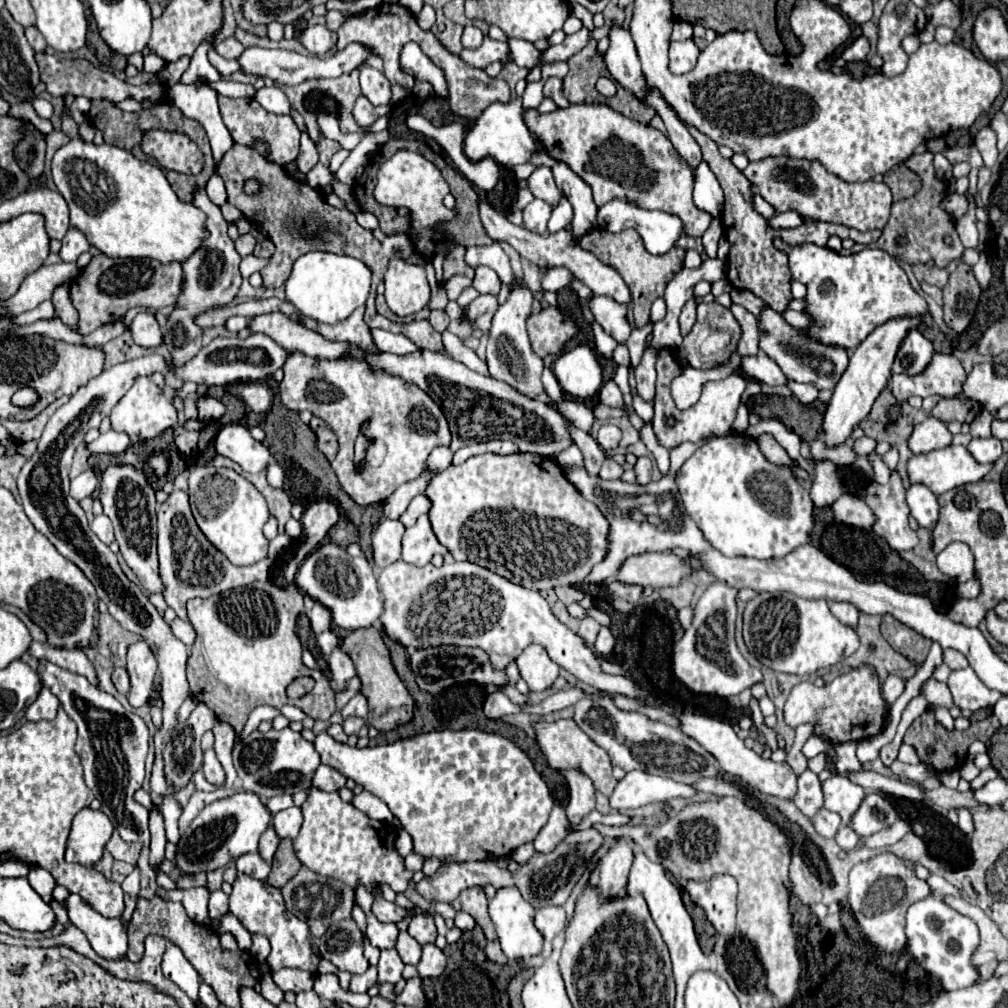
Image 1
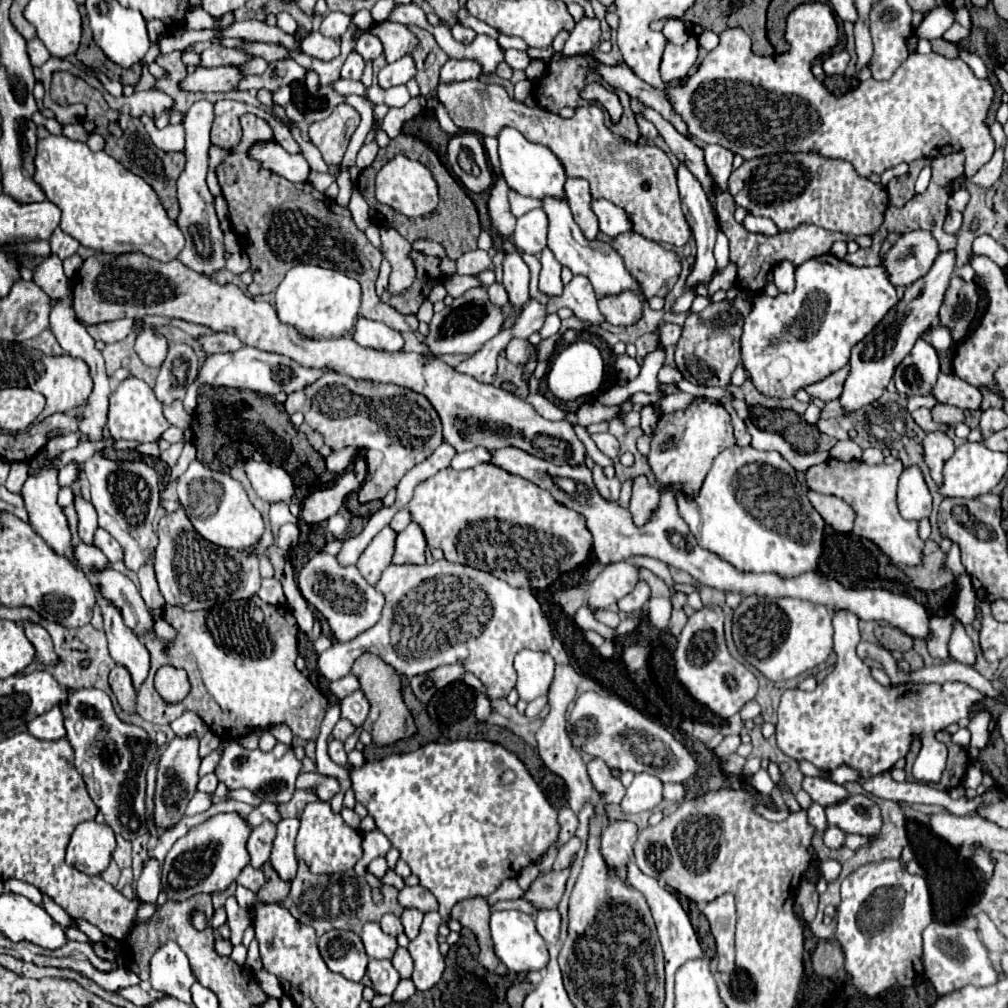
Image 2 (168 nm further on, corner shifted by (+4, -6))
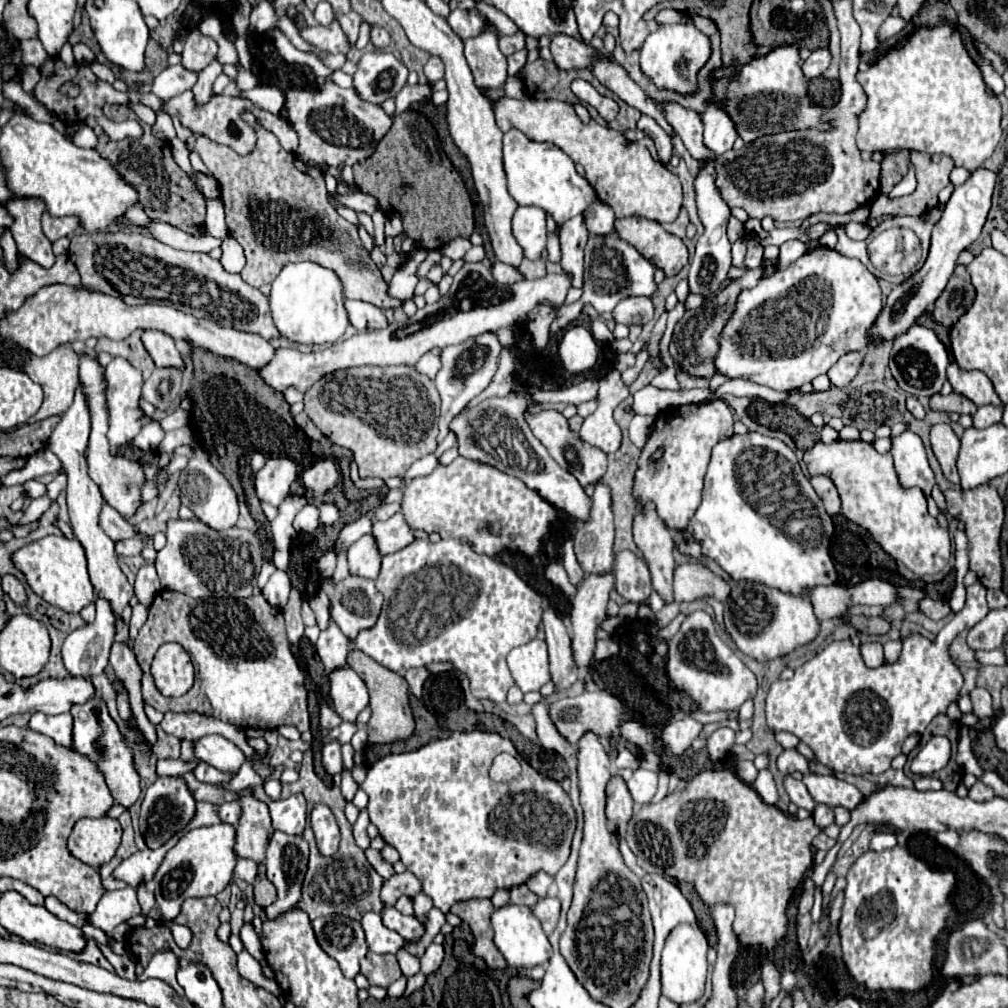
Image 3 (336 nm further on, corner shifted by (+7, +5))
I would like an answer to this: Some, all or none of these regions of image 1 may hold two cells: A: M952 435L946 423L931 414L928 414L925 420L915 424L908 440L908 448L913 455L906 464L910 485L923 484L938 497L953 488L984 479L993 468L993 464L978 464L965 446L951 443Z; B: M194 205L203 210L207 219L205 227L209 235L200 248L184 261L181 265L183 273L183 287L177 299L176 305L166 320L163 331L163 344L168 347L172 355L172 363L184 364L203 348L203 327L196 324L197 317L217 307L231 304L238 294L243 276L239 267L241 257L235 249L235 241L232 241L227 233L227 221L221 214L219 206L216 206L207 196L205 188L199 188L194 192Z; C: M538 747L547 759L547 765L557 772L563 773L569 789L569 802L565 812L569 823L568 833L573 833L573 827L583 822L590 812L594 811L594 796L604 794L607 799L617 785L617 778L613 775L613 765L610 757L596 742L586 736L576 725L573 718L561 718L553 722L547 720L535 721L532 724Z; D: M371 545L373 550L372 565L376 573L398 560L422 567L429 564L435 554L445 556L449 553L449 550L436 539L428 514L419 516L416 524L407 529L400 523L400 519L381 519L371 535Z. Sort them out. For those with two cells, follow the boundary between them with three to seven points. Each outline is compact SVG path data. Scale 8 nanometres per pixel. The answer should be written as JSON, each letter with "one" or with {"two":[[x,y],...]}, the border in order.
{"A":{"two":[[951,444],[946,447],[913,454]]},"B":"one","C":{"two":[[562,772],[568,769],[578,769],[592,782],[596,794]]},"D":{"two":[[405,529],[400,540],[401,559]]}}

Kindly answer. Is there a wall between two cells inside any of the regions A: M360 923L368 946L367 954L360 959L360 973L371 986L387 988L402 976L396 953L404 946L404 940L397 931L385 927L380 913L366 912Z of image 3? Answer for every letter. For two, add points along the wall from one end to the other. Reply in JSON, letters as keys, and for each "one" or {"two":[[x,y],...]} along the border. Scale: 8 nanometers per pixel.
{"A":{"two":[[368,950],[370,949],[377,953],[395,954]]}}

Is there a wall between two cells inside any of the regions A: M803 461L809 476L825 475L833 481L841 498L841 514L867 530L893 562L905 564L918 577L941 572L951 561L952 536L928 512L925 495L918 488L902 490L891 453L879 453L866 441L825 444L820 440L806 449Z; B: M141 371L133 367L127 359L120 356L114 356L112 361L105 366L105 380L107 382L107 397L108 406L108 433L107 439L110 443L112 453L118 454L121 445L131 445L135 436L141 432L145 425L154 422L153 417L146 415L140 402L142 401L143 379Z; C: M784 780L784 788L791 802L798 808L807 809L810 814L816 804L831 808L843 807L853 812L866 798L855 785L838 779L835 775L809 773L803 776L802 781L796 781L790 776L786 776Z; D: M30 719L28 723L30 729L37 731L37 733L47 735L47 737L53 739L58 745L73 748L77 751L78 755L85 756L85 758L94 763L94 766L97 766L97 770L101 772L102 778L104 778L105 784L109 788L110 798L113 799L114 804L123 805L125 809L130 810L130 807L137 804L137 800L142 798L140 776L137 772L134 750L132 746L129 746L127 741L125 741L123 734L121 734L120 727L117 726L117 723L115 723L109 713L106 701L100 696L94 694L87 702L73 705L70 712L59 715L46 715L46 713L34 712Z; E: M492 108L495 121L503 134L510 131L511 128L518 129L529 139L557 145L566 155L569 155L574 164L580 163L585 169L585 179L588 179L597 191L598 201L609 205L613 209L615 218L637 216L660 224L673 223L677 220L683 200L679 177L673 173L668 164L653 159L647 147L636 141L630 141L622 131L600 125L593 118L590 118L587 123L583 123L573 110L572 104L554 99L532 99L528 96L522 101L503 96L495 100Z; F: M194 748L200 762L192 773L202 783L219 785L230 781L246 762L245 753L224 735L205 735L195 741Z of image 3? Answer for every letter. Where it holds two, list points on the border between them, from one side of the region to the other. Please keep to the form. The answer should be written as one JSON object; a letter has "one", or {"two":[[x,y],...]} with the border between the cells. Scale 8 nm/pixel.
{"A":"one","B":"one","C":{"two":[[803,780],[802,783],[812,796],[815,804]]},"D":{"two":[[70,711],[72,719],[72,747]]},"E":"one","F":{"two":[[200,762],[207,762],[219,770],[232,775]]}}

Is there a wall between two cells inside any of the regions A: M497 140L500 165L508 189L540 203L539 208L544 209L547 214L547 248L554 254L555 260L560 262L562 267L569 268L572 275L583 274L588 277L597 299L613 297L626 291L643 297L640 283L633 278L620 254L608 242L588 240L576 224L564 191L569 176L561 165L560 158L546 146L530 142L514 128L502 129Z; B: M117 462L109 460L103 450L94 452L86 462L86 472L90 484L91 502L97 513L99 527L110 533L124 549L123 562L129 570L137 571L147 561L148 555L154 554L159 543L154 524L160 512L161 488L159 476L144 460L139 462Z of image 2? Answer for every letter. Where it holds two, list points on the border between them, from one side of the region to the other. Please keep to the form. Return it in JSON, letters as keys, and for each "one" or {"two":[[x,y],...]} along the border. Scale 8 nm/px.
{"A":{"two":[[566,201],[555,197],[546,197],[540,202]]},"B":"one"}

